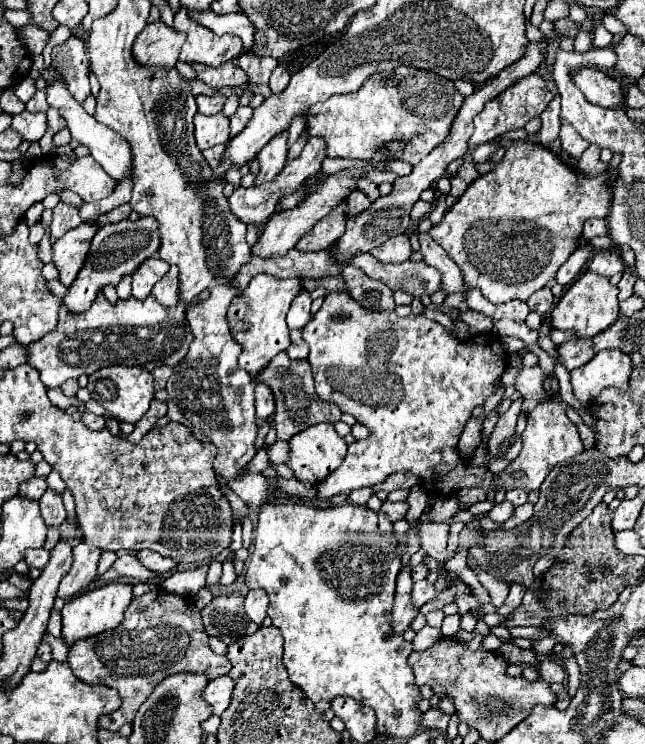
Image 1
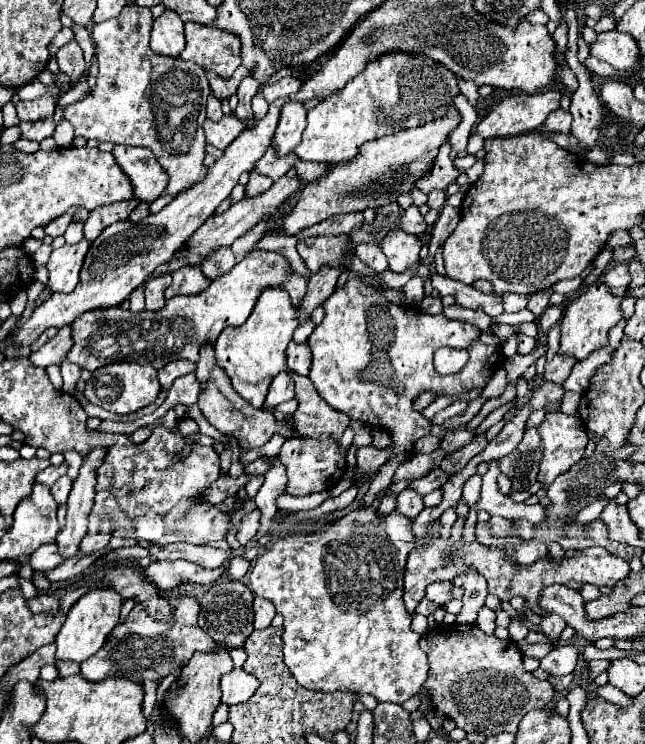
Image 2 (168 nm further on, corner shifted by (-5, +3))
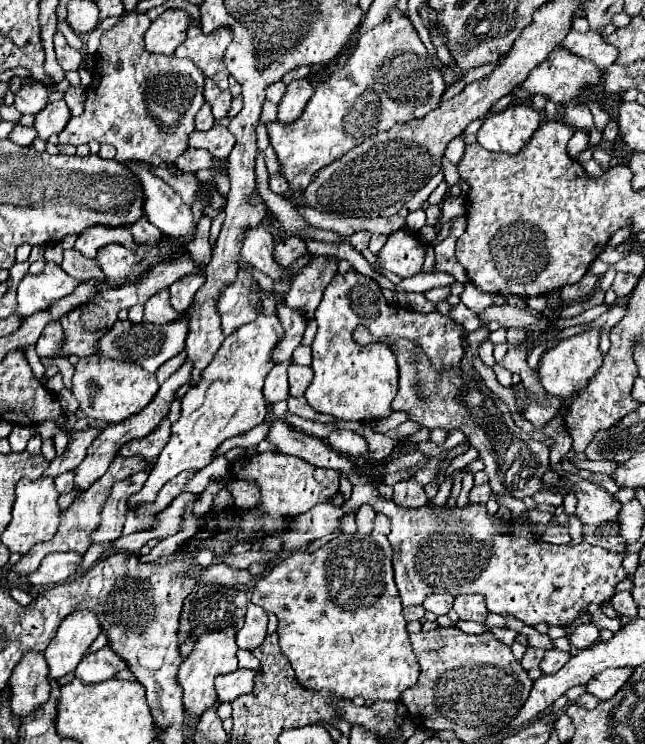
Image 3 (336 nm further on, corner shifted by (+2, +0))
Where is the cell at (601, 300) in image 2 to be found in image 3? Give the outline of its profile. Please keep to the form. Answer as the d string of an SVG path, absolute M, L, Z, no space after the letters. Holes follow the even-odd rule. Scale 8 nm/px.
M592 329L586 333L574 335L570 339L564 339L556 347L552 347L548 353L544 353L544 357L540 359L538 377L548 395L566 401L572 395L578 395L582 389L586 389L586 385L594 379L596 371L602 365L602 353L598 349L598 339L600 339L600 331Z

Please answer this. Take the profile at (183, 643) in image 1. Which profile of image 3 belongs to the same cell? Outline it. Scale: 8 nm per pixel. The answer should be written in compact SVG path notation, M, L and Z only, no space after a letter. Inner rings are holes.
M104 647L98 653L90 653L80 661L80 665L76 667L76 677L82 683L100 683L112 679L114 673L122 669L126 669L126 663L116 657L110 647Z

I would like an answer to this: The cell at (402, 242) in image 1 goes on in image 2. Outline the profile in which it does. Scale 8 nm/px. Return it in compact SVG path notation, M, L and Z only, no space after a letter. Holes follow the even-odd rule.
M403 230L389 232L387 238L381 242L381 250L389 260L389 270L393 272L405 272L411 264L419 260L421 240L413 234L407 234Z

